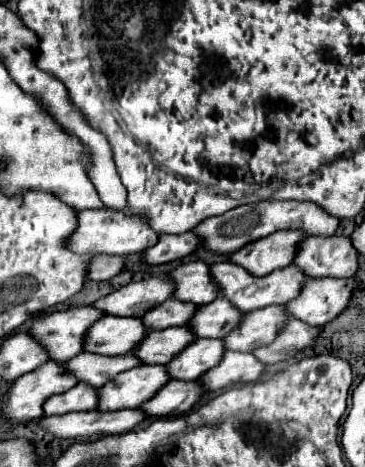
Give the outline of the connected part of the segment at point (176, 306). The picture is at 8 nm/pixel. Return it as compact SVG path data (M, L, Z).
M170 298L168 302L156 306L148 314L144 314L142 320L152 330L164 330L170 326L184 326L190 322L192 314L196 314L196 308L198 306L192 302L182 302L182 300Z

